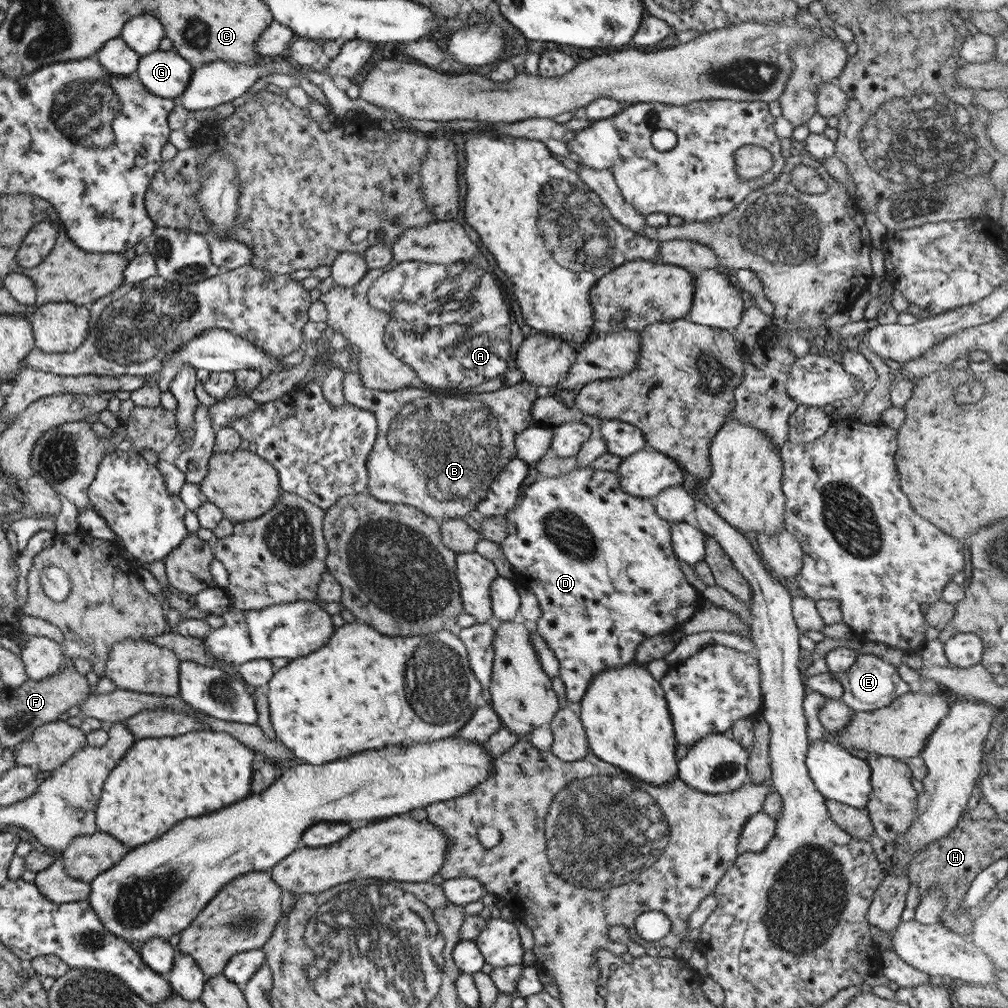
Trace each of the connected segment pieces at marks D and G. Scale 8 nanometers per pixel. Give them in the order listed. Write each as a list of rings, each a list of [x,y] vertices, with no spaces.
[[[591,467],[580,468],[572,472],[565,473],[556,478],[539,478],[533,484],[524,489],[523,496],[520,497],[519,504],[515,506],[513,512],[506,517],[507,534],[499,541],[499,548],[505,560],[521,576],[527,577],[529,590],[533,592],[537,602],[539,602],[540,616],[533,622],[533,627],[541,638],[545,638],[547,648],[553,652],[553,656],[558,662],[558,677],[563,683],[565,697],[569,702],[580,702],[581,697],[585,694],[591,678],[599,674],[601,670],[607,668],[617,668],[629,662],[635,662],[635,648],[645,640],[655,634],[672,633],[680,628],[700,607],[701,598],[698,592],[691,586],[679,569],[677,559],[673,556],[673,549],[670,545],[670,523],[661,519],[655,512],[652,499],[635,497],[629,495],[620,488],[619,476],[616,472],[607,470],[595,470]]]
[[[173,49],[154,50],[139,57],[133,74],[151,94],[176,99],[185,90],[193,68]]]

